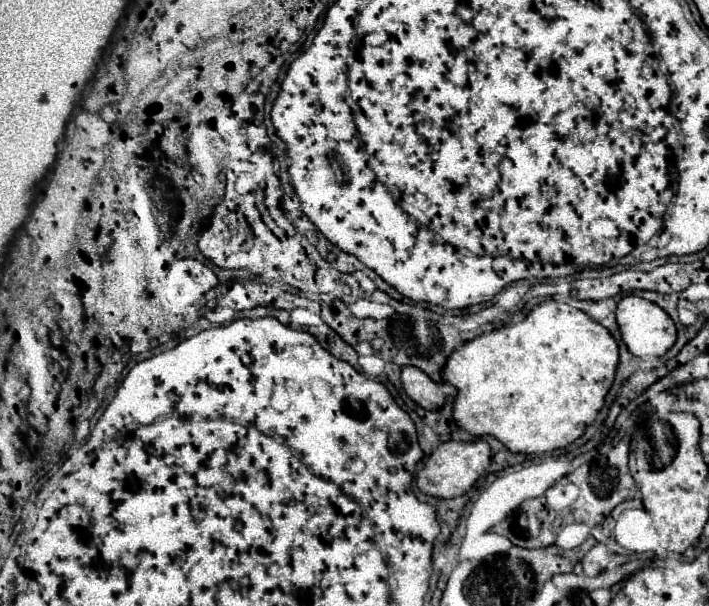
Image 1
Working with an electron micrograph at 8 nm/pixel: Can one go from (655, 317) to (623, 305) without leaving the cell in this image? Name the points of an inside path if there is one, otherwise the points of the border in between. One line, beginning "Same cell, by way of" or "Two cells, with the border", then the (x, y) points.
Same cell, by way of (639, 313)

